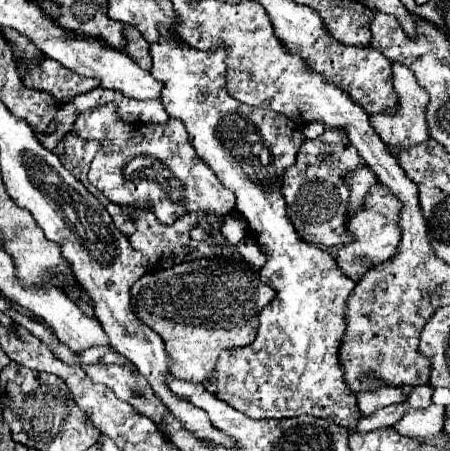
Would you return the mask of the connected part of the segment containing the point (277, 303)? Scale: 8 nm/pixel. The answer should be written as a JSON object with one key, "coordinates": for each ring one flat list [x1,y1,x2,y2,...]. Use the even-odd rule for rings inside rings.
{"coordinates":[[160,28,162,38,150,46,152,54,152,76,164,84,162,88,162,104,166,104,166,112,172,118,184,122,192,146,196,148,198,156,214,170,218,180,234,192,236,196,236,210,248,220,250,232,256,240,266,248,268,262,260,270,260,280,274,288,276,296,266,308,260,312,260,326,256,340,246,348,232,348,222,352,218,358,218,368,214,368,214,376,210,382,214,384,212,392,222,402,230,404,238,412,256,418,256,420,270,420,270,418,294,418,302,414,318,416,332,420,334,424,354,432,360,420,360,410,356,404,356,396,348,390,346,382,342,380,342,366,338,362,338,346,340,338,344,336,344,310,346,298,354,290,356,284,350,284,342,272,338,272,338,264,334,258,320,250,318,246,310,246,300,242,294,226,286,216,286,204,280,194,284,170,294,166,298,148,304,142,304,128,294,124,290,118,266,110,266,108,252,108,246,106,226,92,226,50,220,46,216,52,202,52,190,48,188,44,180,46,170,40,168,32]]}

